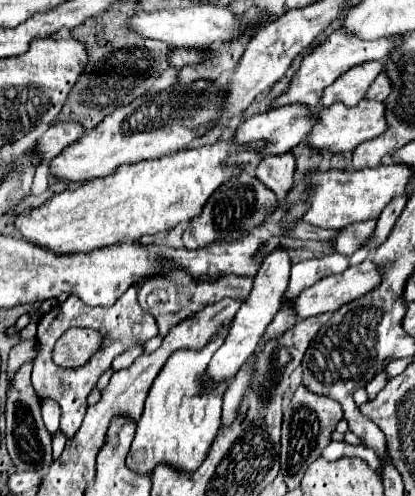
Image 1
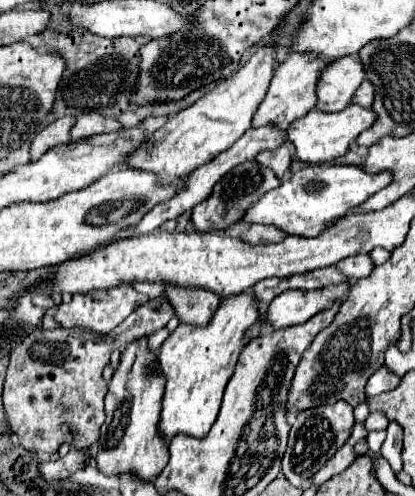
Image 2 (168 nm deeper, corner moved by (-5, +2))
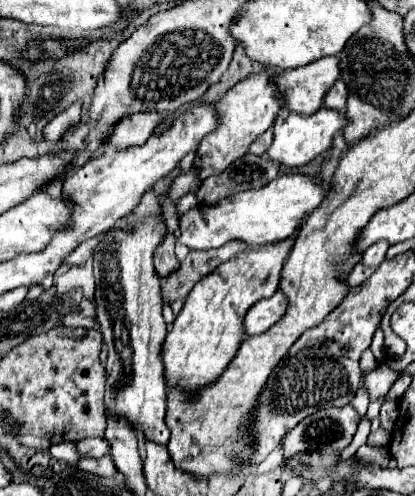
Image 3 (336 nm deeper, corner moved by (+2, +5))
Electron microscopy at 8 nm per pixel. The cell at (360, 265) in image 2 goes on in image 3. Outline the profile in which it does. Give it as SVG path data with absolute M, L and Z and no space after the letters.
M386 240L372 244L372 246L366 248L366 252L362 254L362 264L366 264L366 266L378 266L378 264L386 258L386 250L388 250L388 248L390 248L390 246L386 244Z

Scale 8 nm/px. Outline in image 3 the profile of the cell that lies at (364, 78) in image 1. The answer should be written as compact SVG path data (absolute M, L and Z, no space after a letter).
M328 56L324 60L306 64L304 68L284 70L282 74L274 76L274 84L282 96L282 104L286 110L310 116L322 106L328 88L338 78L338 58Z

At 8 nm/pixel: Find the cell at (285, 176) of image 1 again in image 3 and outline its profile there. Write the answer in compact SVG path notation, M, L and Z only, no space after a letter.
M268 128L268 132L264 132L262 136L258 136L258 138L250 144L250 150L248 150L248 152L256 154L256 156L262 156L262 154L268 150L270 144L272 144L272 128Z

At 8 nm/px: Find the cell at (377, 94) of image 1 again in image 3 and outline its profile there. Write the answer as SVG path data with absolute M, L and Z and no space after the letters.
M336 80L336 84L332 84L328 96L324 96L324 106L336 108L338 112L344 112L346 98L348 98L348 90L346 90L344 82L342 80Z

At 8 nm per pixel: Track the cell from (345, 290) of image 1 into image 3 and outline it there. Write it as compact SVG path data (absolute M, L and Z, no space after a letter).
M280 290L274 296L256 302L248 310L248 316L244 316L244 334L256 336L266 332L274 322L278 322L284 316L286 306L288 306L288 300Z

